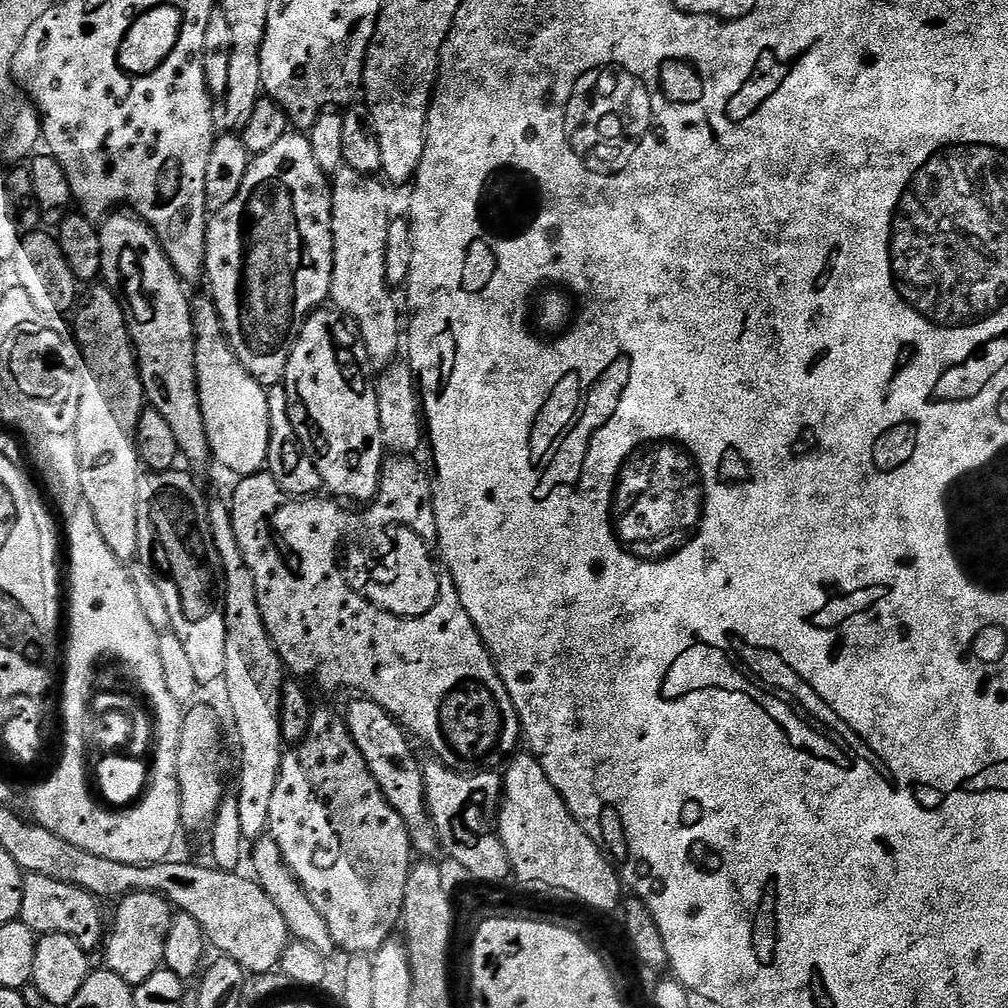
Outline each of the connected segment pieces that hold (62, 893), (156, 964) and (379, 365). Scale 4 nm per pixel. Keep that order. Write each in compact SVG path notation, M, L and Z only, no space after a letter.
M27 873L22 886L22 906L19 923L40 936L66 934L86 950L99 949L106 936L106 920L100 917L101 901L78 886L54 882L42 874Z
M131 892L117 904L120 905L116 908L116 917L110 920L110 931L107 933L102 953L104 952L108 959L107 971L118 974L118 978L135 986L146 982L150 974L162 967L174 909L164 897L153 892Z
M347 166L335 173L331 185L332 241L336 247L336 265L332 271L330 300L336 303L333 305L339 311L360 325L373 369L383 370L397 359L396 351L402 348L400 312L396 309L393 289L386 278L386 234L394 218L394 212L388 205L389 189L383 179L367 176Z

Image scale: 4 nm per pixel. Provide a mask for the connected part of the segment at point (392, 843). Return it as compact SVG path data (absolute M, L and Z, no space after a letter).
M317 707L312 713L308 737L301 744L289 747L287 750L289 752L285 756L283 753L282 759L279 761L274 794L268 803L267 835L274 842L278 842L278 850L282 850L282 858L286 858L286 866L290 866L290 870L302 886L302 890L306 890L306 898L310 898L310 902L314 902L314 910L318 910L318 914L322 914L323 920L326 921L326 927L330 930L330 938L334 938L337 949L341 953L344 951L344 954L353 956L374 954L387 940L393 939L395 932L392 931L395 928L397 931L404 914L406 882L414 863L412 839L408 837L408 831L398 810L394 810L394 806L390 806L390 802L386 802L374 774L370 774L370 770L362 758L358 746L354 746L354 738L348 733L348 725L337 713L335 716L328 708Z

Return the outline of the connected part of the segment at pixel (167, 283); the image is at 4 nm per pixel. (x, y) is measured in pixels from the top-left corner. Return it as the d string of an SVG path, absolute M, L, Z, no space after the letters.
M124 210L117 211L99 225L98 231L102 246L102 280L120 297L147 403L156 408L158 414L166 418L170 430L174 430L174 438L185 461L188 459L192 464L209 463L212 447L208 444L208 431L202 414L200 387L196 377L196 325L192 323L193 305L190 300L188 304L188 296L184 293L185 281L181 280L174 270L170 258L152 233L152 227L145 224L139 216Z

